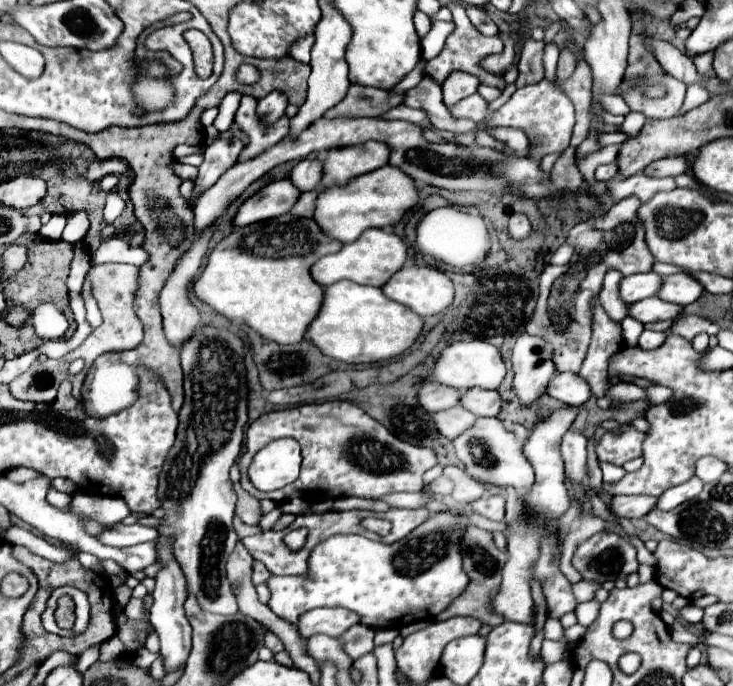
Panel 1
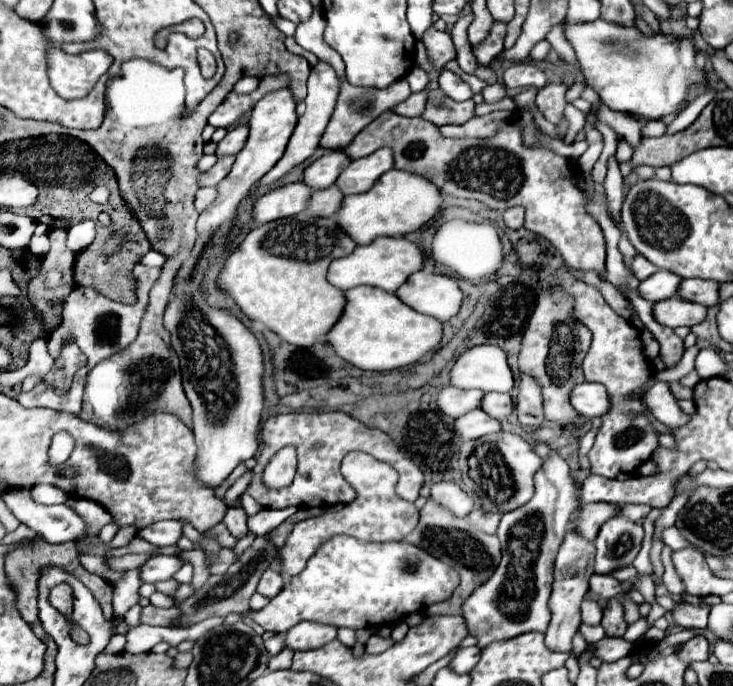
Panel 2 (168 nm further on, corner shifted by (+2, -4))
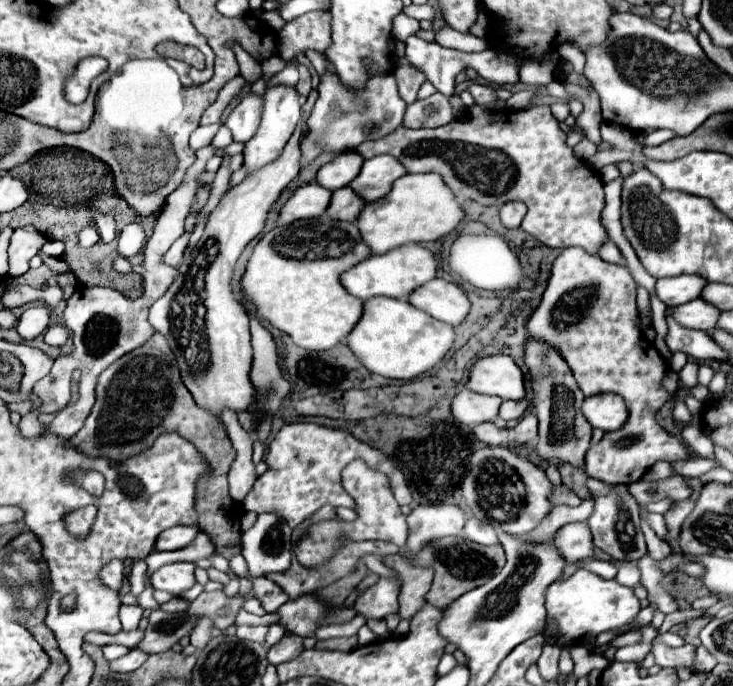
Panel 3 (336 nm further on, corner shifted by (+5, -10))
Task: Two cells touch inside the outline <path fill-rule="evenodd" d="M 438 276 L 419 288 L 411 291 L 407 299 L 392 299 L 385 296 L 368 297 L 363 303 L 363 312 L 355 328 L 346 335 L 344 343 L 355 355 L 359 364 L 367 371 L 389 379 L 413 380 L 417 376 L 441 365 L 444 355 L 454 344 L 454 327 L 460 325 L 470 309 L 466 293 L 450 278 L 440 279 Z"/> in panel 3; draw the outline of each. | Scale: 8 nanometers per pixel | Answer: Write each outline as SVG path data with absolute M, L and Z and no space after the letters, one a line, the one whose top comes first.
M440 277L431 279L411 291L406 300L433 319L456 327L462 323L470 309L469 298L450 278L445 281Z
M374 296L364 300L361 318L346 335L344 343L367 371L389 379L413 380L441 365L454 339L453 326L433 319L407 300Z

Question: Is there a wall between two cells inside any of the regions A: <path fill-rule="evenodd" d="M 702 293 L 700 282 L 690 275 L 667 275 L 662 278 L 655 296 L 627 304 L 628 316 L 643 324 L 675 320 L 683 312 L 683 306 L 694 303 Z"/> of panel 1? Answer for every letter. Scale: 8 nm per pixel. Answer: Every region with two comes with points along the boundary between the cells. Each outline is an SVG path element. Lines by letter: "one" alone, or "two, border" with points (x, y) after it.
A: two, border (654, 296), (668, 302), (682, 306)

